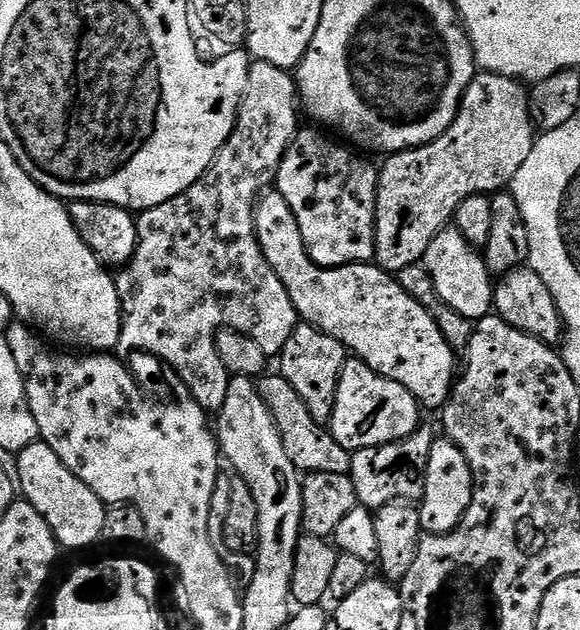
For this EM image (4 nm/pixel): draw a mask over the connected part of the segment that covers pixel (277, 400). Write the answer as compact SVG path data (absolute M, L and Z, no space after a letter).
M282 375L267 376L258 378L257 388L265 407L269 407L269 415L273 415L273 423L277 423L277 431L281 435L285 455L289 455L293 467L303 475L308 473L350 474L352 450L341 447L341 443L333 439L330 428L327 425L319 425L317 419L309 415L309 407L305 407L301 395L293 391L293 386Z

